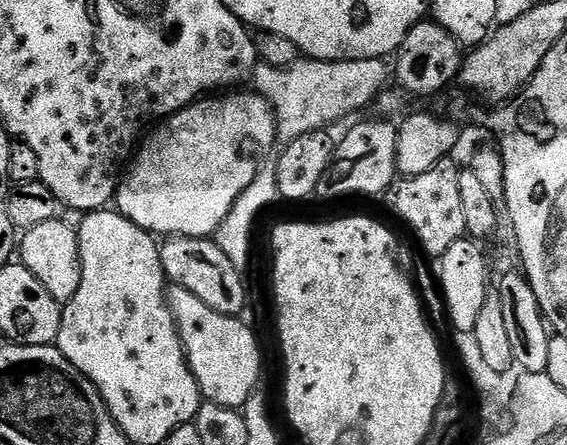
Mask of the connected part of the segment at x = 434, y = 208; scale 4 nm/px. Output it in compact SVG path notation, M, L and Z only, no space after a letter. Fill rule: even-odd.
M445 159L430 167L430 171L422 171L422 175L401 176L392 182L392 186L382 197L382 201L412 228L413 235L420 240L421 247L432 259L446 255L446 251L450 251L454 243L465 240L468 233L458 184L460 171L459 164L455 165L452 159Z

